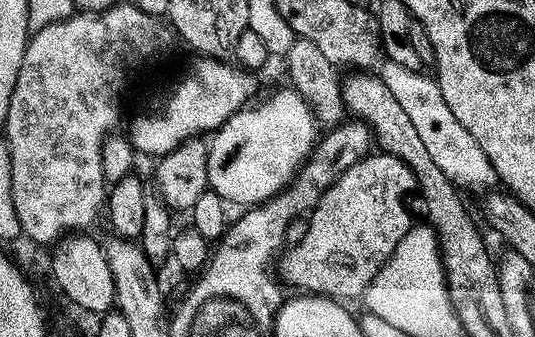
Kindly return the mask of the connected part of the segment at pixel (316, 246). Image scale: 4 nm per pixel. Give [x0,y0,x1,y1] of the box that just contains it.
[279,151,418,299]

